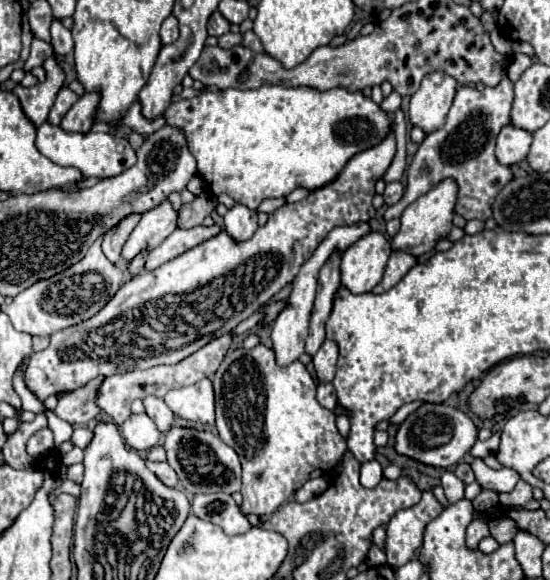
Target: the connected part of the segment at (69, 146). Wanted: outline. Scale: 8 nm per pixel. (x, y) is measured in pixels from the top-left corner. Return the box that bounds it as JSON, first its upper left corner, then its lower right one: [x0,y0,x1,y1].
[36,121,136,179]

